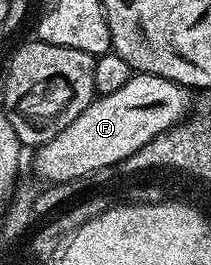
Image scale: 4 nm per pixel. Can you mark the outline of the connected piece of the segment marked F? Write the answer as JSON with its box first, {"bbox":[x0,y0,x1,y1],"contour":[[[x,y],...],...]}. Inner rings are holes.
{"bbox":[33,72,191,184],"contour":[[[137,72],[130,75],[127,82],[123,82],[123,90],[115,90],[115,94],[107,94],[106,96],[97,96],[87,106],[87,110],[83,110],[83,114],[79,114],[79,118],[75,118],[75,122],[71,122],[71,126],[67,126],[67,130],[63,130],[59,134],[55,134],[55,138],[51,138],[51,142],[40,145],[36,149],[37,157],[34,158],[33,164],[37,167],[39,175],[49,184],[62,184],[68,180],[81,180],[85,176],[92,177],[101,168],[113,168],[119,166],[131,154],[135,154],[135,150],[143,150],[143,146],[147,146],[147,142],[151,142],[159,134],[163,134],[168,128],[174,128],[176,124],[180,124],[186,119],[191,112],[191,100],[189,104],[190,89],[184,84],[176,84],[167,78],[159,78],[155,74],[147,74],[146,72]]]}

